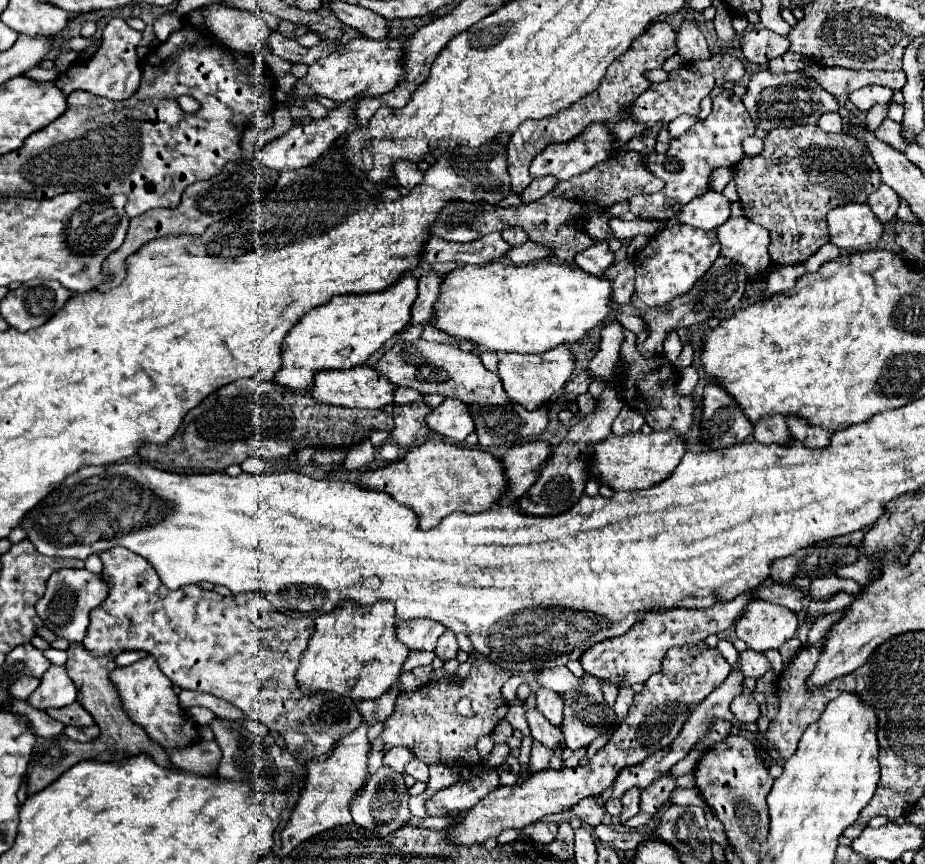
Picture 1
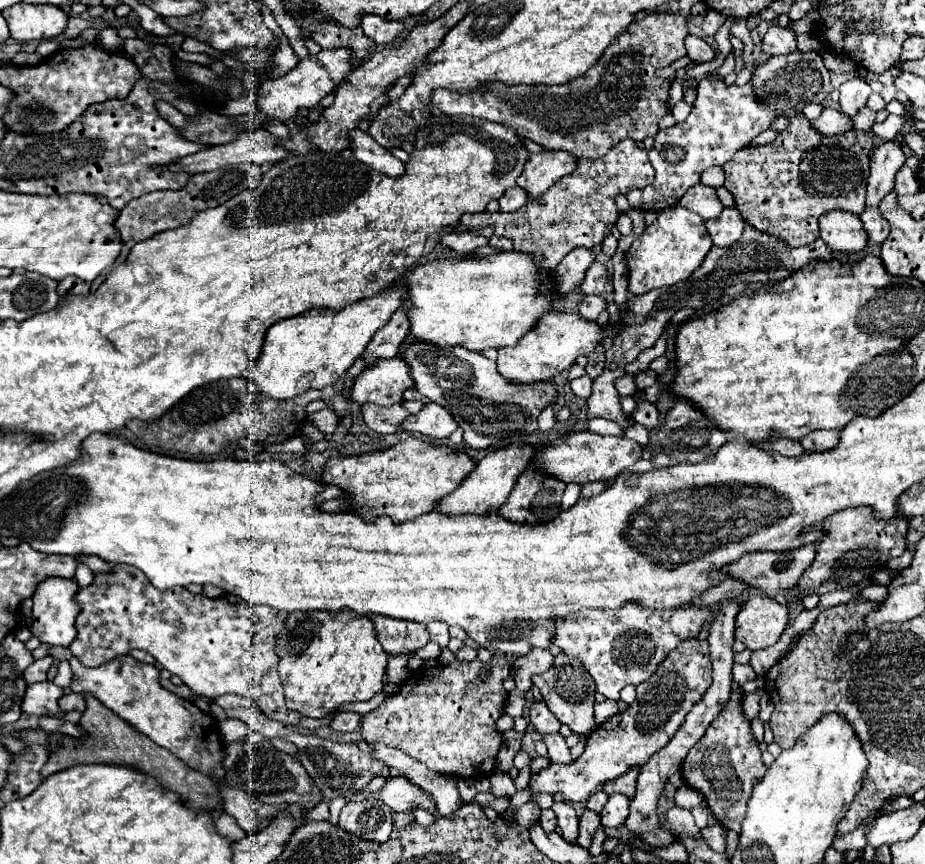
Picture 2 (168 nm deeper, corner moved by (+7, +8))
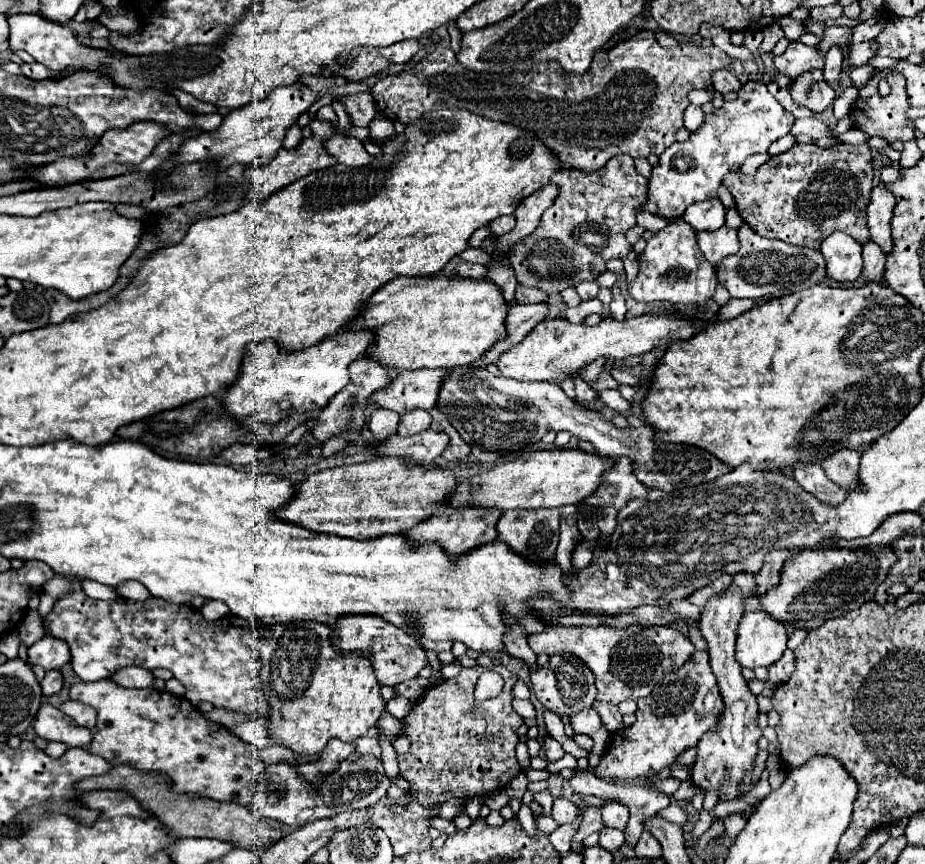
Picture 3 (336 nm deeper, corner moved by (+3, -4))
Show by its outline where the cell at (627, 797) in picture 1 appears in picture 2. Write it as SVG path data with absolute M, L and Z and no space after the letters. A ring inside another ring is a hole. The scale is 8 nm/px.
M612 794L608 798L604 810L600 812L602 826L622 826L624 820L628 818L628 804L630 804L630 800L626 796Z

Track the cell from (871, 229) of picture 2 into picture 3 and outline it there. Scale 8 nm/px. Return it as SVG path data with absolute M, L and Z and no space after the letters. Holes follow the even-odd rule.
M868 240L868 244L864 244L864 270L862 276L866 280L882 280L882 272L884 272L884 264L886 264L886 254L880 252L880 246L874 240Z

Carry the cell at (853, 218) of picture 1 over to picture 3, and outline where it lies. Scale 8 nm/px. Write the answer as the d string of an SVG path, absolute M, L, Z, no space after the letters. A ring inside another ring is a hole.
M834 232L828 236L820 252L826 260L826 272L836 282L854 282L862 272L862 246L848 234Z

